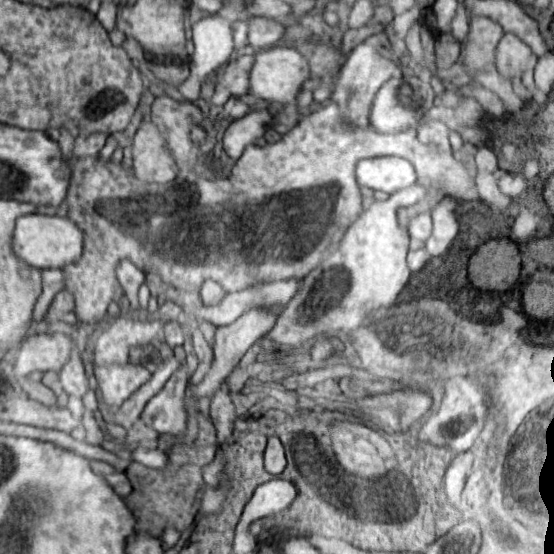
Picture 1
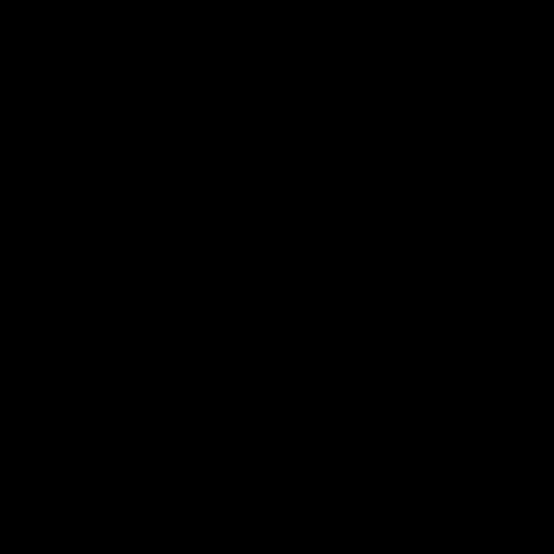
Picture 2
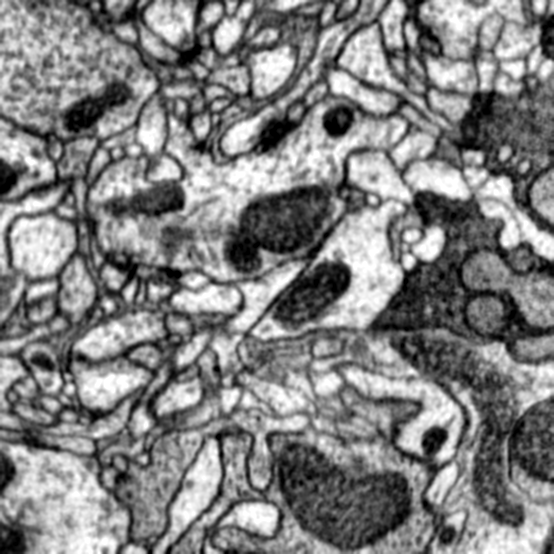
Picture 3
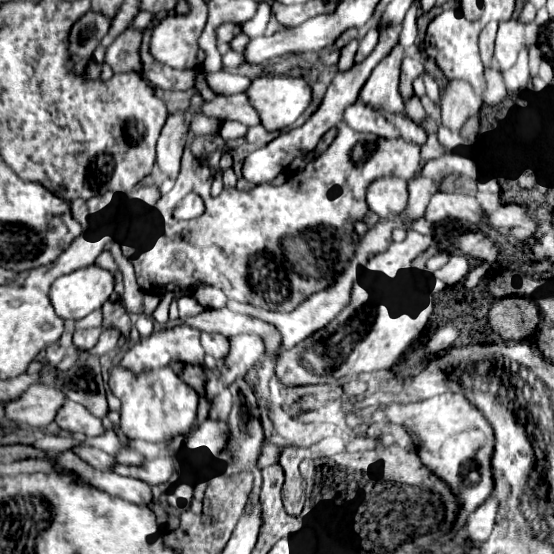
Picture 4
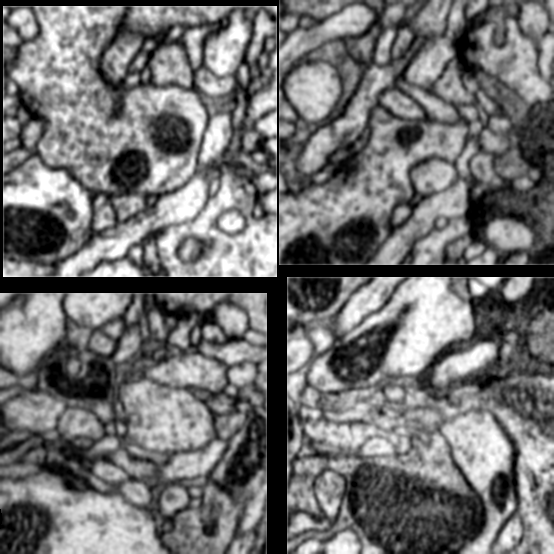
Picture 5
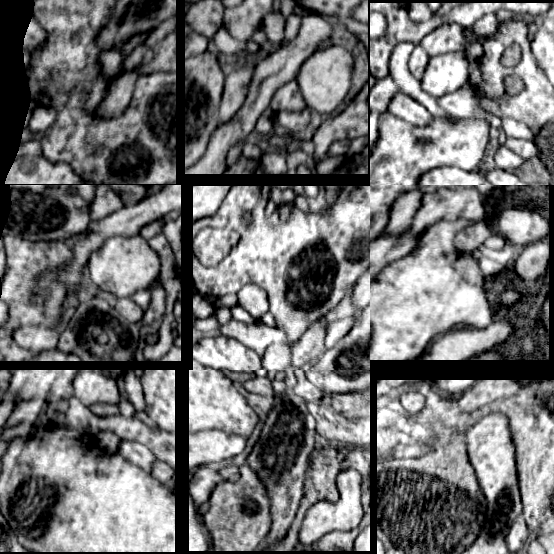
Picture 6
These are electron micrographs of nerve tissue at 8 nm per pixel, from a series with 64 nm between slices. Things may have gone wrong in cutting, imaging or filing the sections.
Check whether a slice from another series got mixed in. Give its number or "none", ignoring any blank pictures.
none

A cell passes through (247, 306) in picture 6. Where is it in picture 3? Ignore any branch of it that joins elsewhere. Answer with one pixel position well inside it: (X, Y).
(195, 281)

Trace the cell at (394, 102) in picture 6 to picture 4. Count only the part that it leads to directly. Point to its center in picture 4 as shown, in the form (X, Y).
(362, 120)

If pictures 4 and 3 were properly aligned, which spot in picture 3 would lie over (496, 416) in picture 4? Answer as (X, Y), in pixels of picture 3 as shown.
(458, 404)

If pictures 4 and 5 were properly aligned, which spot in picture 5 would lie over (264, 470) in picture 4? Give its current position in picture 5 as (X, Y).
(296, 463)

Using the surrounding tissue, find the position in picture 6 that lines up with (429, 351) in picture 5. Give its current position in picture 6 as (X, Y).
(434, 331)

